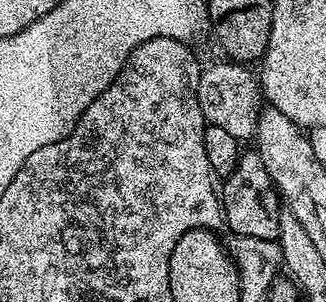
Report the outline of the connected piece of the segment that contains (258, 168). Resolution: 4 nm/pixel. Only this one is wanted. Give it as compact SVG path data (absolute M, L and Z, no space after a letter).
M245 150L234 173L230 173L223 180L222 206L224 221L228 224L228 230L233 236L279 240L282 195L276 184L272 182L259 151Z

